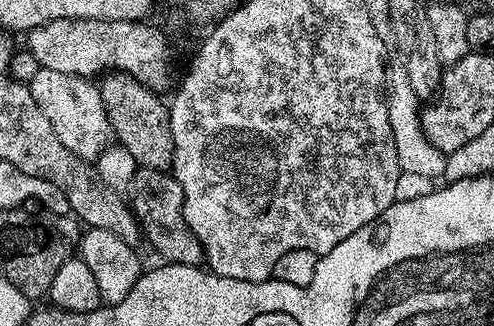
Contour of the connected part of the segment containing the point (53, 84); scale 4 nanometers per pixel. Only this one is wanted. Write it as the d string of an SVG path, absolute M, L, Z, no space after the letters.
M42 68L27 84L35 103L39 103L39 111L47 115L55 135L59 135L59 143L63 143L63 147L70 149L75 156L90 163L96 162L99 154L114 140L100 88L88 77Z

